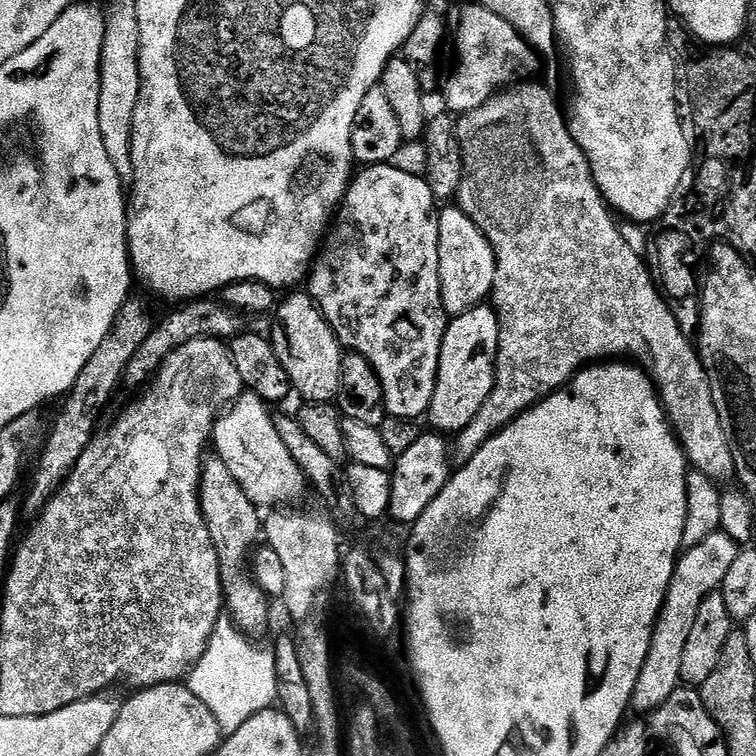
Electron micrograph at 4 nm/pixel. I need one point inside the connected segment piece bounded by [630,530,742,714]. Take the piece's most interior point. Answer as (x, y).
(700, 570)

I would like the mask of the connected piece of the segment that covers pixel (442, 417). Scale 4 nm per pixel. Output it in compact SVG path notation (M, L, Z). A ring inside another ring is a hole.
M487 303L449 319L438 358L434 398L426 413L426 420L433 424L429 425L437 433L459 434L466 426L470 426L474 414L482 410L482 402L490 398L490 390L494 390L496 377L499 333L496 309Z

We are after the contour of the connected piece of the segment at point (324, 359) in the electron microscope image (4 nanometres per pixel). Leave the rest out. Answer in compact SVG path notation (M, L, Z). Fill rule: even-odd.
M292 290L287 293L288 296L277 303L274 311L271 313L270 319L272 321L272 334L270 337L271 344L273 346L274 353L278 356L279 362L282 364L282 368L286 370L286 374L289 375L289 382L292 383L292 392L299 398L301 401L310 403L310 404L331 404L335 401L336 395L338 394L338 382L340 381L340 375L342 374L342 362L344 361L346 352L340 343L340 339L334 334L334 330L326 322L326 318L321 314L320 307L312 301L312 297L308 295L307 291L304 290Z

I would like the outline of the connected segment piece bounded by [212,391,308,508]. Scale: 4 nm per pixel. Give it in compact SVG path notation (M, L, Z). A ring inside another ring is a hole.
M245 391L239 399L232 402L231 406L217 420L213 432L212 444L217 448L217 457L223 462L230 474L237 479L238 484L245 491L246 496L259 508L276 508L284 506L288 500L294 500L302 495L308 483L304 472L291 457L290 452L283 445L278 435L278 430L273 424L273 415L263 400L255 392Z

